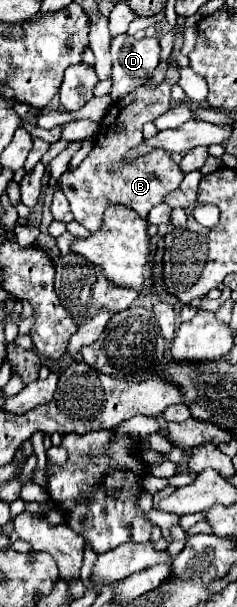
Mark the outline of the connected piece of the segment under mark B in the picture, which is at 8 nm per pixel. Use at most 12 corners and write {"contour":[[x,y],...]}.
{"contour":[[180,68],[116,100],[94,148],[60,178],[74,220],[148,212],[184,172],[156,148],[134,160],[142,126],[170,110]]}

